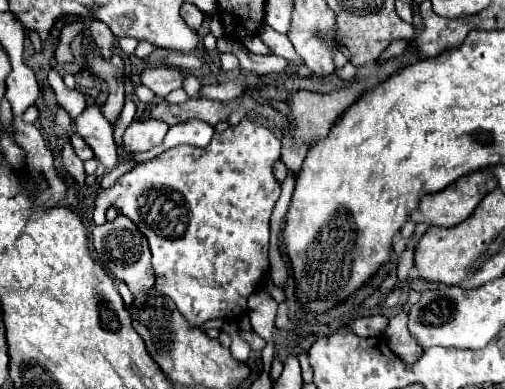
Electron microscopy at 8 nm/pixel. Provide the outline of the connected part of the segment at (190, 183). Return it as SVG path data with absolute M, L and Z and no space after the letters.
M243 118L238 125L214 134L207 148L175 146L153 160L137 164L135 170L123 174L111 188L101 188L97 184L93 221L98 226L103 225L109 206L135 220L149 240L157 278L155 288L177 304L189 324L201 326L201 322L213 318L233 320L247 312L247 298L261 288L269 272L269 218L281 194L271 168L279 156L281 142L277 136L257 118Z

